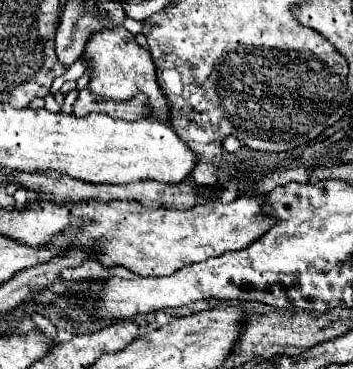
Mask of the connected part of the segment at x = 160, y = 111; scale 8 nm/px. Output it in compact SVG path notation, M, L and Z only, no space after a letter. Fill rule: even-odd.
M106 23L104 31L90 37L90 41L86 43L84 55L88 57L90 65L94 67L92 79L88 85L90 91L94 91L102 97L114 99L114 101L128 101L138 91L142 91L150 99L150 105L154 109L152 115L168 121L168 101L156 83L156 67L152 63L152 57L144 47L140 47L134 41L134 35L130 31L126 31L124 27L114 27L110 23Z

